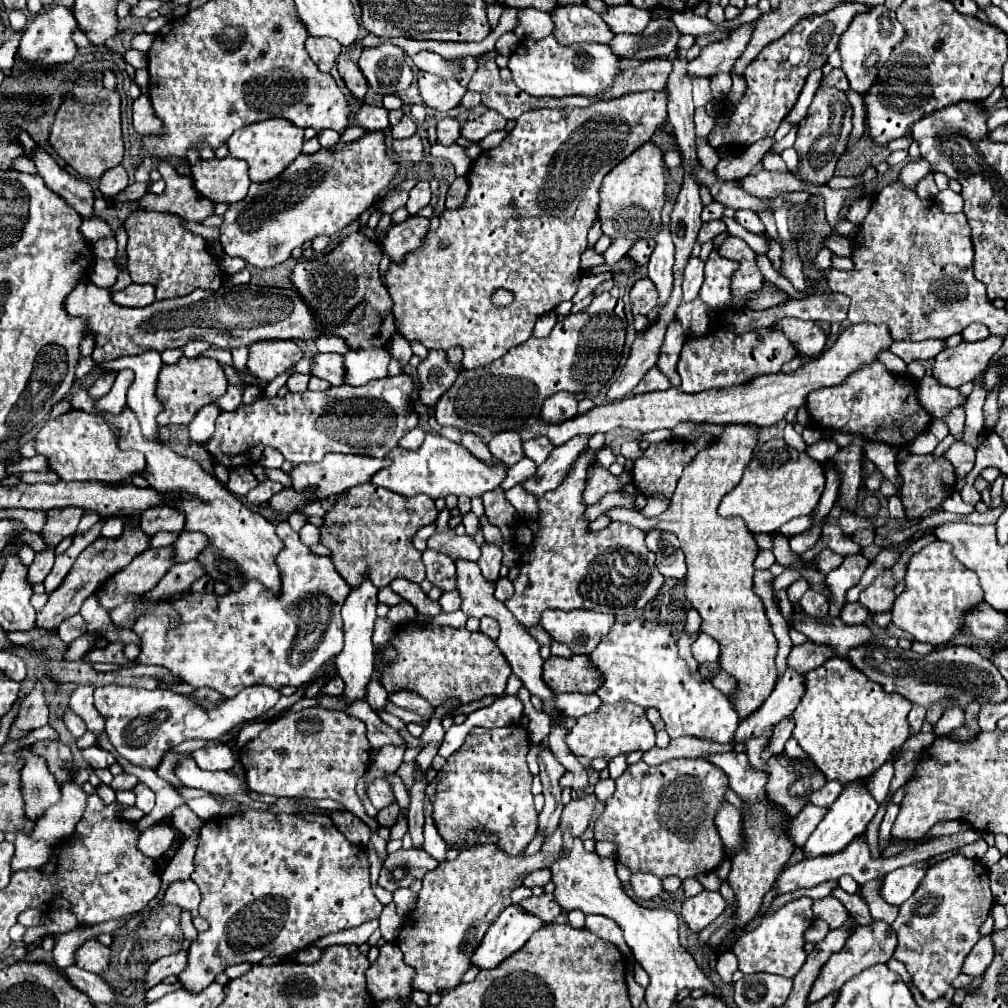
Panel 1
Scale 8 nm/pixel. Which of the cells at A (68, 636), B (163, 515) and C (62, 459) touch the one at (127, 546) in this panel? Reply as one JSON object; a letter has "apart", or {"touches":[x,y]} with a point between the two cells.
{"A":{"touches":[68,617]},"B":{"touches":[143,532]},"C":"apart"}

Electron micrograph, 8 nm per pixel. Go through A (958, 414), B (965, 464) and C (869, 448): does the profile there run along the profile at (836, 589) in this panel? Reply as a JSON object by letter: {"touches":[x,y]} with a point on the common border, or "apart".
{"A":"apart","B":"apart","C":"apart"}

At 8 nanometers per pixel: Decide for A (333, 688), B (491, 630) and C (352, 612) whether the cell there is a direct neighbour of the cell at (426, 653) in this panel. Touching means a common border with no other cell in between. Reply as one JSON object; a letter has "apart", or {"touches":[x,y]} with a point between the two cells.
{"A":"apart","B":{"touches":[487,636]},"C":{"touches":[374,658]}}

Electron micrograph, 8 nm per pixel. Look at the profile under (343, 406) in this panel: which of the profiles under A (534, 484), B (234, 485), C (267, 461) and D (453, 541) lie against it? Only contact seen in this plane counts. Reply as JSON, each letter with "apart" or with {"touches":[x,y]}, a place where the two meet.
{"A":"apart","B":{"touches":[239,466]},"C":{"touches":[275,449]},"D":"apart"}

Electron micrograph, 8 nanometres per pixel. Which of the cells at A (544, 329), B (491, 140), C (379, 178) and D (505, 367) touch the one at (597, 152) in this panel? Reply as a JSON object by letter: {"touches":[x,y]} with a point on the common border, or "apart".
{"A":{"touches":[538,319]},"B":{"touches":[497,144]},"C":"apart","D":{"touches":[497,358]}}

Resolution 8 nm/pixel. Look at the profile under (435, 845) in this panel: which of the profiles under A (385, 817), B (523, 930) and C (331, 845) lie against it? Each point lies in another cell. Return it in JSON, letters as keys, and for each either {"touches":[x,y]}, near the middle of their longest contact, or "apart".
{"A":"apart","B":"apart","C":"apart"}

